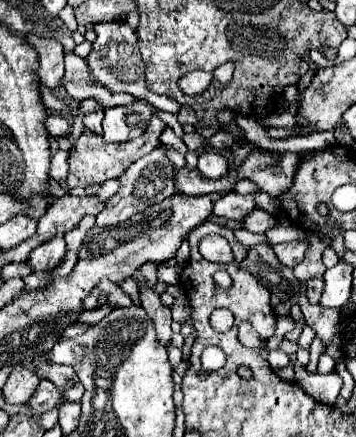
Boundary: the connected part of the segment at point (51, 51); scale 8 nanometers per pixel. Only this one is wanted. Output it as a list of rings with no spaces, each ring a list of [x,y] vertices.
[[[33,34],[27,36],[27,42],[37,50],[39,54],[39,68],[37,78],[41,84],[45,84],[49,90],[57,90],[63,76],[63,48],[57,44],[57,40],[43,40]]]

